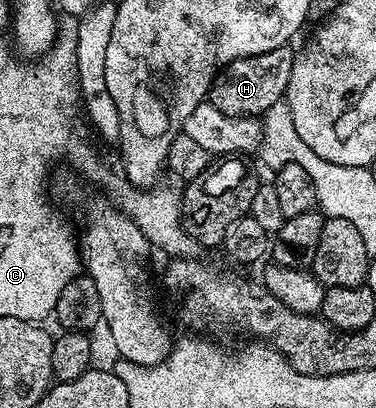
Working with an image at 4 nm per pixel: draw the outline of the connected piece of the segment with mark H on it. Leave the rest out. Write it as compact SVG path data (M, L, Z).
M284 46L249 58L234 60L228 64L211 83L210 104L235 120L243 117L262 117L274 103L282 101L287 94L289 74L295 65L296 53Z

